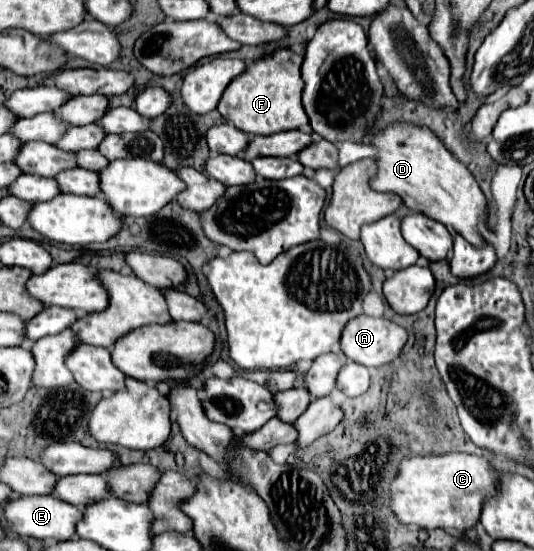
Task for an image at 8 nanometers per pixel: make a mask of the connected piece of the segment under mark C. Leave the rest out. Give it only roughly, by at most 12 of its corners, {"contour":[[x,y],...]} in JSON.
{"contour":[[461,452],[411,456],[389,508],[407,526],[465,532],[497,470]]}

